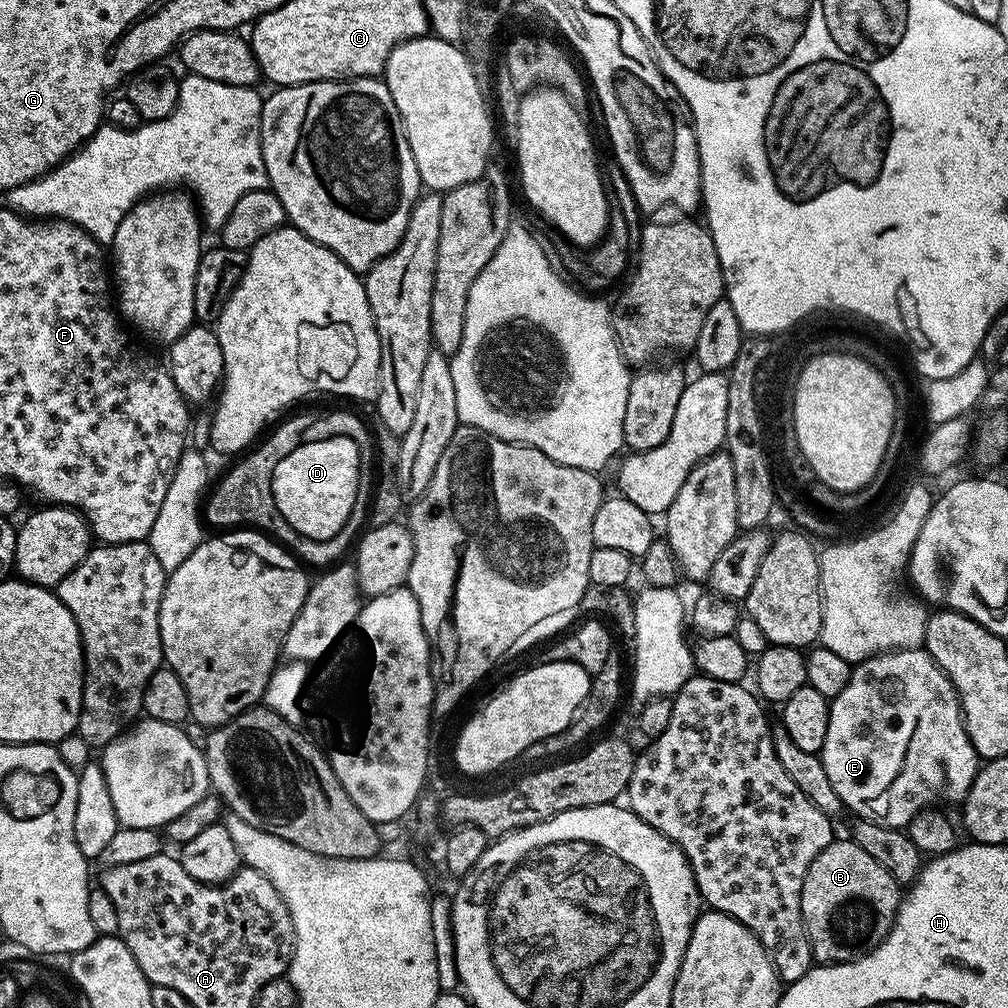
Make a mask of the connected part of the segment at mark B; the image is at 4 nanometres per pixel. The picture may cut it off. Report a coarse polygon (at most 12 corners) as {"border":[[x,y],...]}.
{"border":[[851,838],[810,862],[802,918],[817,965],[888,936],[902,886]]}

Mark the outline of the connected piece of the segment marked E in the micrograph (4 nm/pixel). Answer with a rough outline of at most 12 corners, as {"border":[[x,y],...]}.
{"border":[[924,648],[853,667],[822,759],[849,813],[907,829],[982,767]]}

